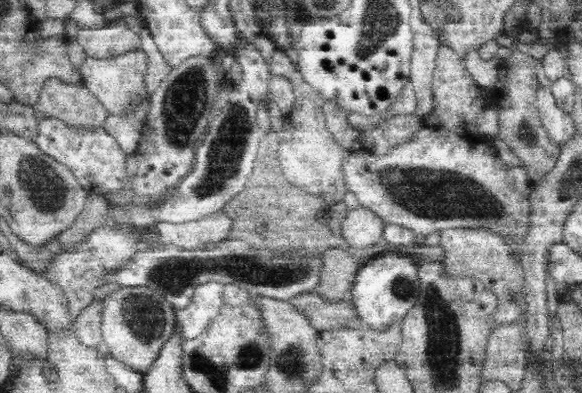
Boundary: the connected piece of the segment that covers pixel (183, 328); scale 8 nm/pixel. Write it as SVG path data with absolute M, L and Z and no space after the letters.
M218 281L196 284L186 306L174 307L175 332L180 342L197 339L218 314L225 285Z

